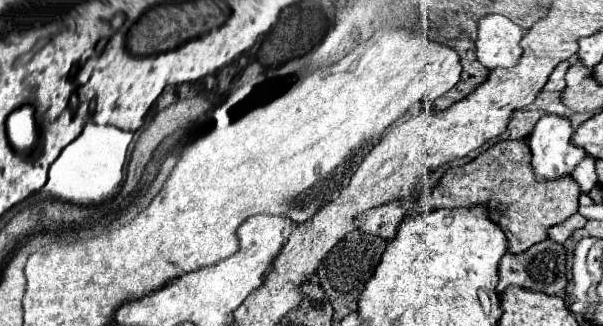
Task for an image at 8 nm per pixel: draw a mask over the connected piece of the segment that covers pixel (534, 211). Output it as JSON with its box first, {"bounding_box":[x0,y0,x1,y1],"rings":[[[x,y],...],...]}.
{"bounding_box":[429,140,579,252],"rings":[[[501,140],[473,162],[461,168],[449,168],[441,182],[429,192],[431,206],[467,208],[473,204],[489,204],[495,222],[503,228],[509,240],[509,252],[523,252],[531,244],[547,238],[547,228],[561,224],[579,208],[579,184],[571,174],[557,180],[537,180],[531,166],[531,148],[525,140]]]}

